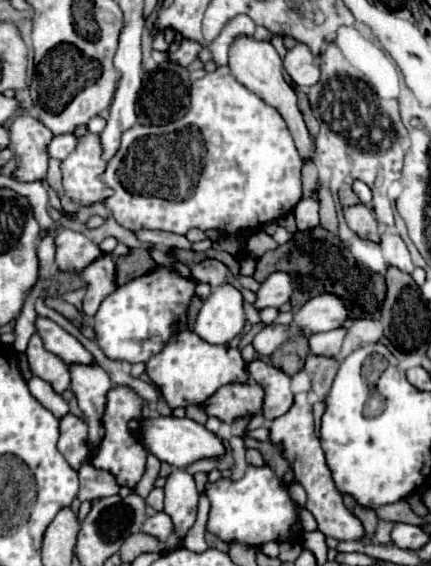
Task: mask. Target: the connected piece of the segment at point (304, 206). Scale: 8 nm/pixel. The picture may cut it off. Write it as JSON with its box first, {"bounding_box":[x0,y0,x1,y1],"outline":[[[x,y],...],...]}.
{"bounding_box":[295,198,319,230],"outline":[[[305,198],[295,206],[297,230],[311,230],[319,226],[319,202],[313,198]]]}

